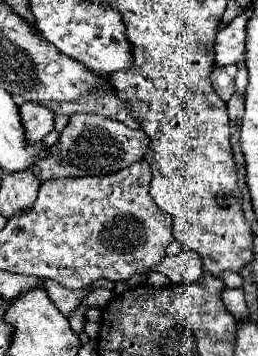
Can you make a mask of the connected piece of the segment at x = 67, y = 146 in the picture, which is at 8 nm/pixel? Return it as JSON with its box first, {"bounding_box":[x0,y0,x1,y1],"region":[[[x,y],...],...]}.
{"bounding_box":[39,113,149,181],"region":[[[75,113],[71,115],[71,121],[61,133],[59,141],[51,147],[51,155],[39,161],[39,177],[41,181],[47,181],[85,175],[109,175],[141,161],[147,149],[149,137],[143,131],[129,129],[123,123],[107,119],[103,115]]]}

